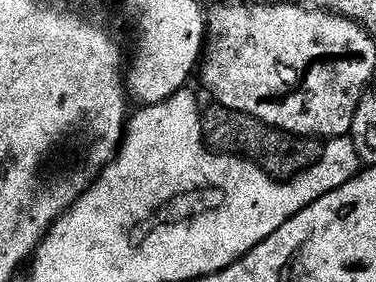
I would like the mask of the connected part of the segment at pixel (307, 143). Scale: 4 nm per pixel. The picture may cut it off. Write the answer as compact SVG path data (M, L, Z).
M216 105L206 106L201 116L201 124L206 144L212 150L252 159L272 179L278 181L288 181L296 175L303 174L323 154L322 140L307 135L292 135L277 127L267 125L247 113L239 113L235 109Z

